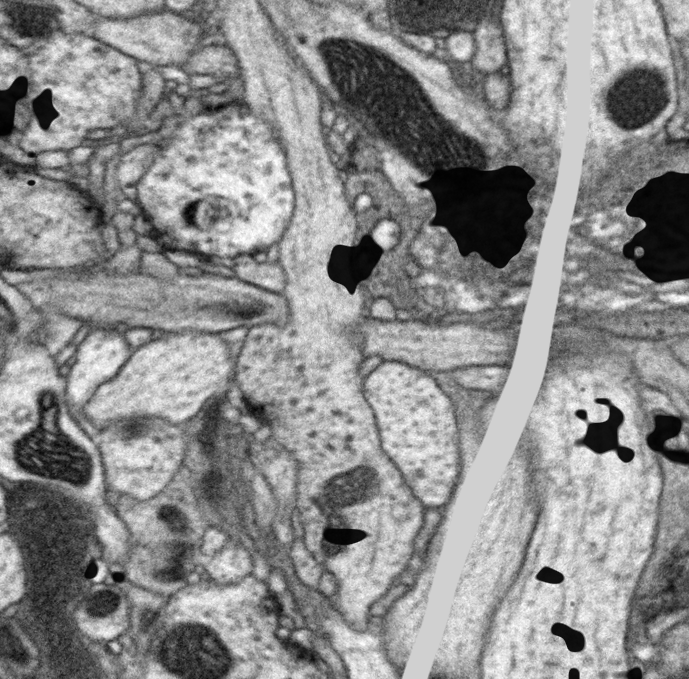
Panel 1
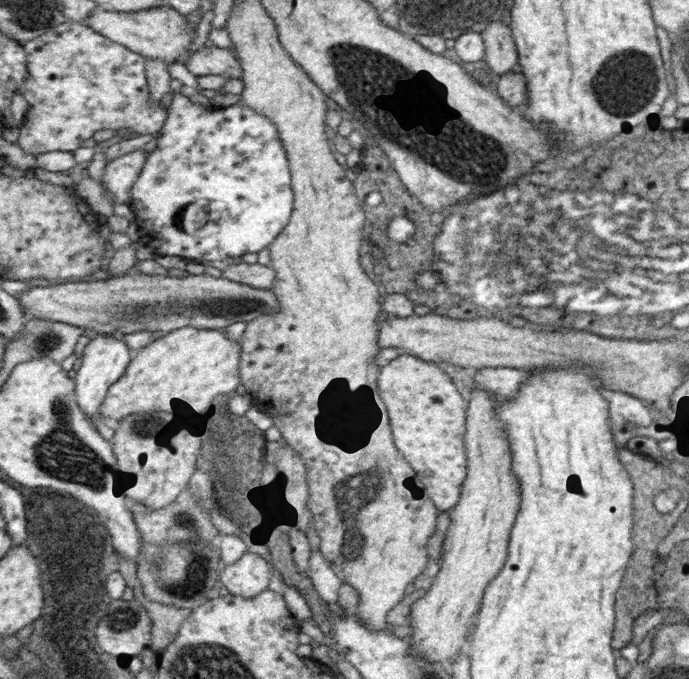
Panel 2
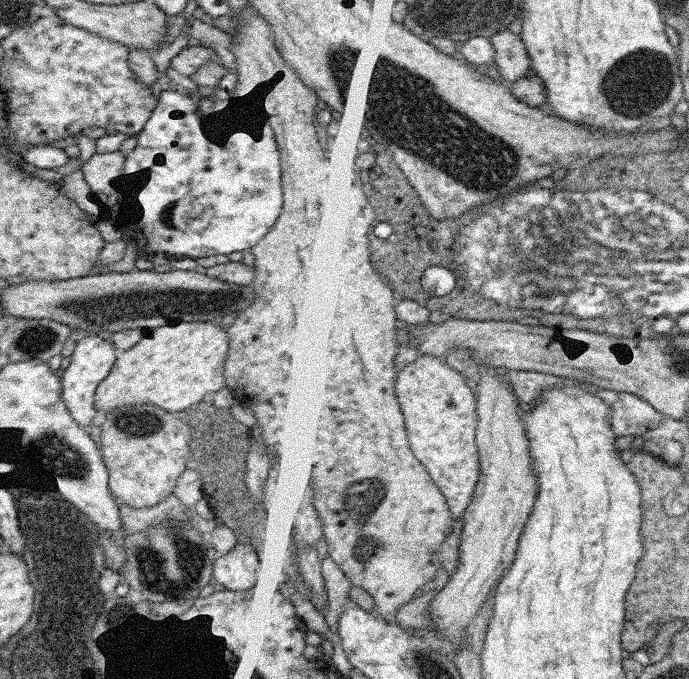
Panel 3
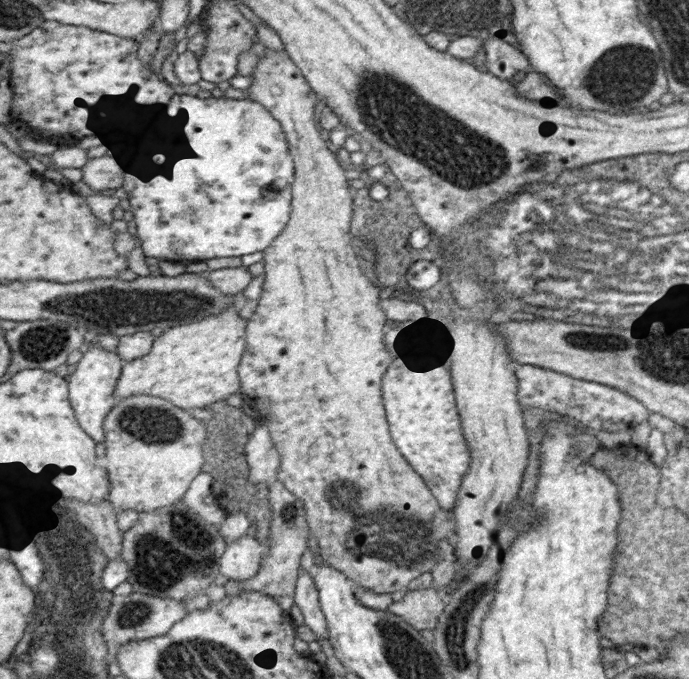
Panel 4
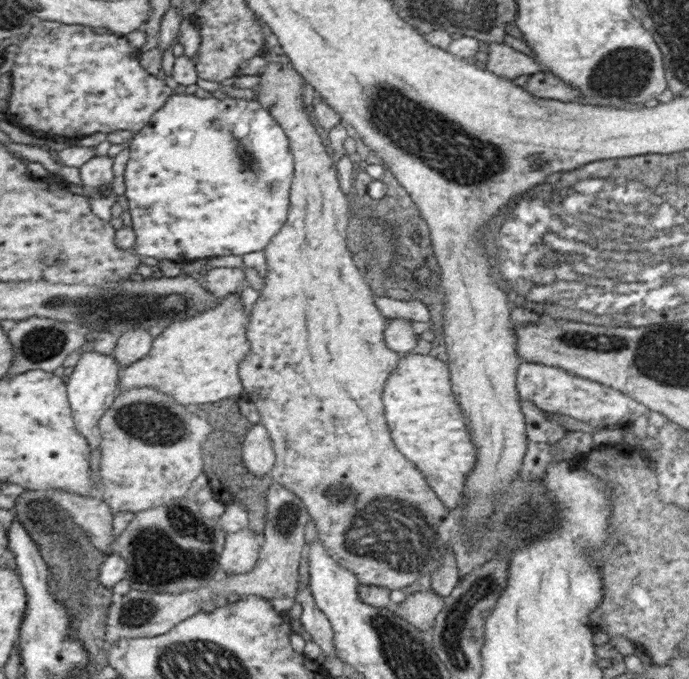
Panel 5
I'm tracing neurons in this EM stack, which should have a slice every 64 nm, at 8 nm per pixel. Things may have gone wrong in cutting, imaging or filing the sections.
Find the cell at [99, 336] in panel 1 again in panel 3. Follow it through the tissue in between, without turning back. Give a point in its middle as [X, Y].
[90, 364]

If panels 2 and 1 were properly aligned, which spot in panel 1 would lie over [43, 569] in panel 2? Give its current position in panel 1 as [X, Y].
[25, 556]

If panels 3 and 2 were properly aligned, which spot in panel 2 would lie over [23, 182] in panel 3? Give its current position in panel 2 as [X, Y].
[34, 185]

